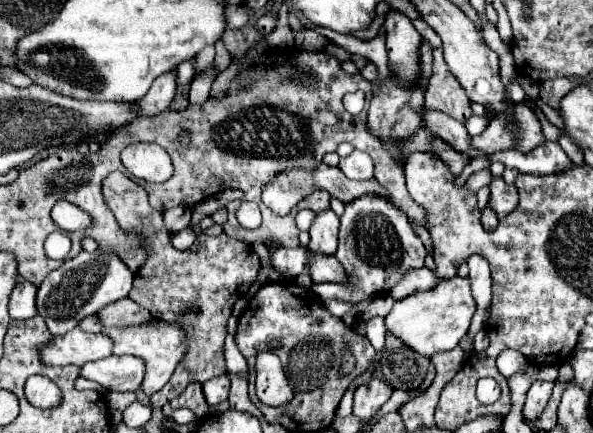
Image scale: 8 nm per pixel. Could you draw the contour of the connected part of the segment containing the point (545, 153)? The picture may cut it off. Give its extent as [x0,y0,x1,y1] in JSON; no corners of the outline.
[488,141,570,175]

